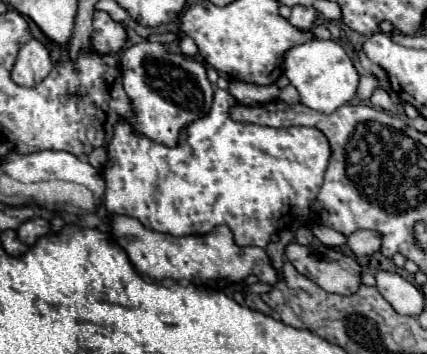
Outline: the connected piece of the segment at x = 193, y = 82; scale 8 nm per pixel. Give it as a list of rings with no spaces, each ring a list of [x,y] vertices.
[[[136,43],[122,53],[122,79],[124,89],[130,89],[132,115],[126,119],[132,127],[166,147],[176,147],[180,143],[180,131],[202,119],[212,109],[214,89],[206,77],[206,69],[198,59],[168,53],[160,43]]]

